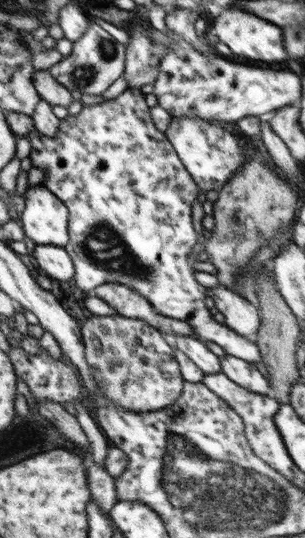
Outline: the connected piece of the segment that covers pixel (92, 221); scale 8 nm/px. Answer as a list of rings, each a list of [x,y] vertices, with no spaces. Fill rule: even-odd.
[[[129,87],[115,99],[105,100],[98,104],[83,105],[79,114],[68,114],[67,118],[60,119],[60,127],[54,137],[45,138],[45,135],[37,132],[37,130],[31,130],[25,136],[29,139],[32,148],[28,157],[31,159],[32,164],[35,167],[40,167],[43,170],[43,174],[45,174],[40,185],[47,187],[68,208],[69,241],[64,250],[69,253],[71,262],[73,262],[75,287],[83,290],[83,293],[87,296],[91,295],[93,290],[101,286],[104,282],[119,283],[127,286],[127,288],[134,290],[141,297],[144,297],[149,302],[150,307],[157,310],[157,313],[190,324],[194,330],[193,336],[200,341],[208,340],[209,342],[219,344],[225,350],[226,354],[240,358],[251,364],[255,365],[258,362],[262,362],[260,350],[256,343],[246,340],[225,323],[215,321],[211,317],[210,310],[205,306],[205,299],[207,298],[206,288],[195,280],[195,270],[188,260],[188,254],[190,254],[192,247],[198,243],[198,234],[195,232],[193,220],[191,219],[191,205],[201,190],[192,179],[192,176],[185,170],[184,164],[177,156],[173,145],[167,140],[165,134],[157,130],[150,113],[150,107],[145,103],[145,94],[141,92],[141,89]],[[45,140],[49,140],[53,144],[53,150],[45,149]]]

